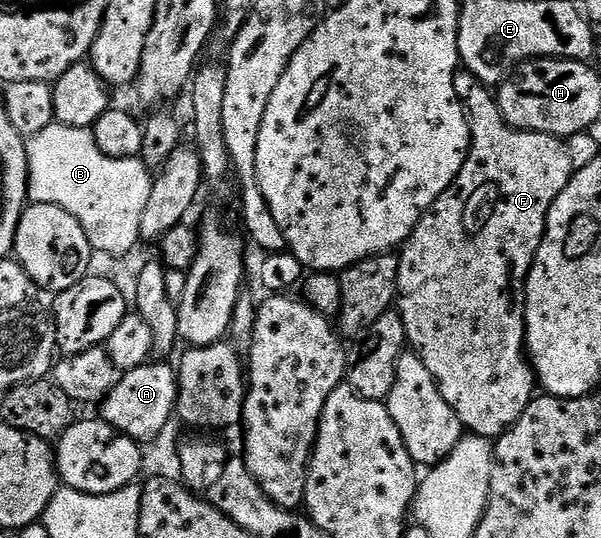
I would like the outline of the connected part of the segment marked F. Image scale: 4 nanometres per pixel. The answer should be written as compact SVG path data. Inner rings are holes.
M460 70L455 74L455 89L463 102L463 111L467 113L467 125L471 131L471 148L467 151L467 160L461 166L457 178L437 198L432 211L426 212L419 220L419 225L411 231L411 237L402 245L398 253L399 258L399 290L397 293L397 311L403 320L407 331L407 343L410 351L425 362L425 370L433 374L437 382L439 392L449 402L449 406L457 414L457 418L463 423L468 433L488 438L498 438L508 432L517 418L529 405L537 392L537 377L534 368L531 367L528 357L525 355L527 342L527 276L535 261L537 250L543 241L543 235L547 229L547 215L553 206L553 202L565 190L565 186L571 180L573 169L569 162L569 150L566 143L558 136L541 134L540 132L524 132L518 128L512 128L501 114L498 99L489 93L488 85L481 83L472 72Z

